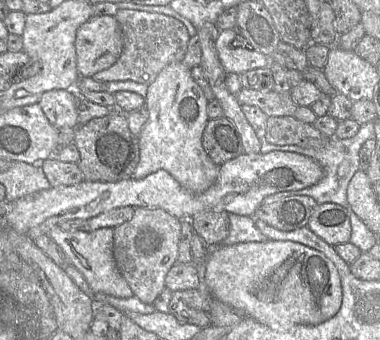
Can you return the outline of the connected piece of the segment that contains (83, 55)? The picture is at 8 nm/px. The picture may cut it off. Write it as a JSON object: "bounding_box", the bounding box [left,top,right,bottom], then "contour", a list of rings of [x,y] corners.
{"bounding_box":[75,16,123,77],"contour":[[[92,16],[83,23],[76,34],[75,49],[79,77],[92,77],[95,73],[110,68],[123,50],[123,34],[115,16]]]}

